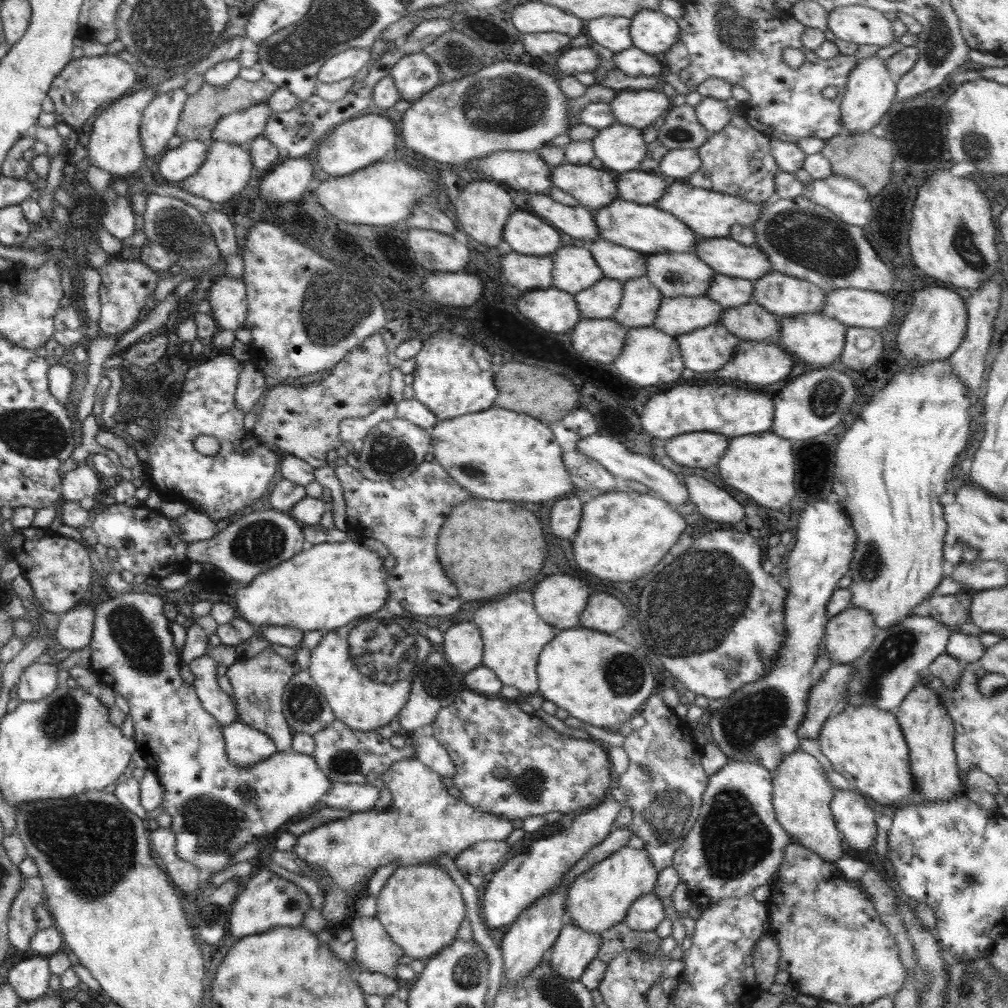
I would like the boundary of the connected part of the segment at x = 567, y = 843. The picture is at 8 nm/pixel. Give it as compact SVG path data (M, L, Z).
M608 797L596 808L590 808L588 812L574 817L570 828L564 830L562 834L554 834L554 836L532 841L524 854L509 855L486 883L480 910L486 928L489 927L494 932L510 927L526 907L541 896L557 889L563 883L563 876L568 871L574 870L574 866L584 858L584 854L608 837L613 830L613 823L620 808L620 804Z

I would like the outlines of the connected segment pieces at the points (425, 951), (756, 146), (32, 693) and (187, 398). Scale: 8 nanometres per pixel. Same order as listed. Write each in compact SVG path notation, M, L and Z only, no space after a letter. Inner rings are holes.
M434 864L399 866L394 868L377 896L376 920L382 924L390 939L402 948L404 954L415 959L430 958L450 946L458 938L458 930L466 918L466 907L458 885L447 871Z
M740 102L740 110L722 130L699 146L700 168L685 181L690 186L740 197L762 206L770 205L776 198L775 176L779 171L775 158L770 154L771 138L752 128L743 118L743 102Z
M36 662L27 666L17 682L16 696L20 701L36 702L50 696L58 687L58 668L55 664Z
M220 353L214 359L208 360L208 362L204 362L203 364L198 364L196 367L192 368L190 372L186 375L186 381L184 389L185 391L180 395L180 398L176 402L172 402L169 405L171 407L167 407L164 409L160 409L160 417L156 417L150 419L152 422L152 432L154 432L154 438L151 444L146 444L147 438L145 438L144 446L147 448L149 453L149 458L146 462L144 462L144 467L147 469L146 475L146 484L148 484L152 489L154 489L163 501L172 500L172 502L183 502L189 508L195 508L196 504L200 504L204 509L202 513L206 516L209 516L211 519L215 521L228 518L231 514L235 513L237 510L244 508L245 506L250 506L252 502L256 502L258 499L262 498L264 494L268 494L270 484L272 484L272 480L276 478L276 468L278 468L278 463L281 462L282 454L279 453L276 449L266 446L260 441L258 438L254 436L254 433L251 430L247 430L245 427L245 416L246 412L242 412L235 403L236 396L236 388L239 382L240 372L243 370L243 363L240 363L236 358L234 358L231 354L222 354ZM200 434L206 434L206 436L213 436L220 443L220 452L216 454L216 456L204 456L204 454L200 454L196 448L194 448L194 443L196 436L200 436Z

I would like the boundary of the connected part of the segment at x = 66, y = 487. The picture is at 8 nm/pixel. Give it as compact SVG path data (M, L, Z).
M86 464L62 475L62 498L66 501L80 501L86 496L94 497L100 486L99 475Z

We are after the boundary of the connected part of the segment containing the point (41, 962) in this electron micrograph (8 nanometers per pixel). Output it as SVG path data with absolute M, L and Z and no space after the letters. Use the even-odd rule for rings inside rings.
M38 956L23 959L8 971L8 984L22 1001L30 1001L49 993L51 973L48 969L48 957Z

